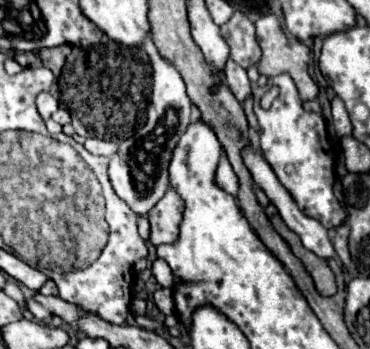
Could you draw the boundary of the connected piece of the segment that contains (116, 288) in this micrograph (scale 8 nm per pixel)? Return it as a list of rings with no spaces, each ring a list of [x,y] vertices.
[[[63,132],[59,133],[54,140],[58,140],[62,144],[70,144],[76,150],[76,156],[80,156],[80,160],[84,160],[84,164],[88,164],[88,170],[94,170],[96,178],[100,180],[102,192],[104,192],[104,198],[106,198],[106,220],[110,224],[110,238],[108,238],[108,244],[104,246],[100,258],[94,264],[90,264],[84,270],[76,270],[76,272],[52,272],[52,280],[56,282],[62,300],[72,302],[72,304],[76,304],[84,310],[98,310],[100,316],[104,320],[112,322],[112,324],[124,324],[126,316],[130,312],[134,264],[140,258],[148,256],[146,242],[138,234],[136,214],[128,208],[128,204],[124,204],[124,200],[120,200],[116,196],[112,184],[108,180],[108,162],[110,162],[108,158],[92,156],[88,150],[84,150],[82,144],[77,143]]]

